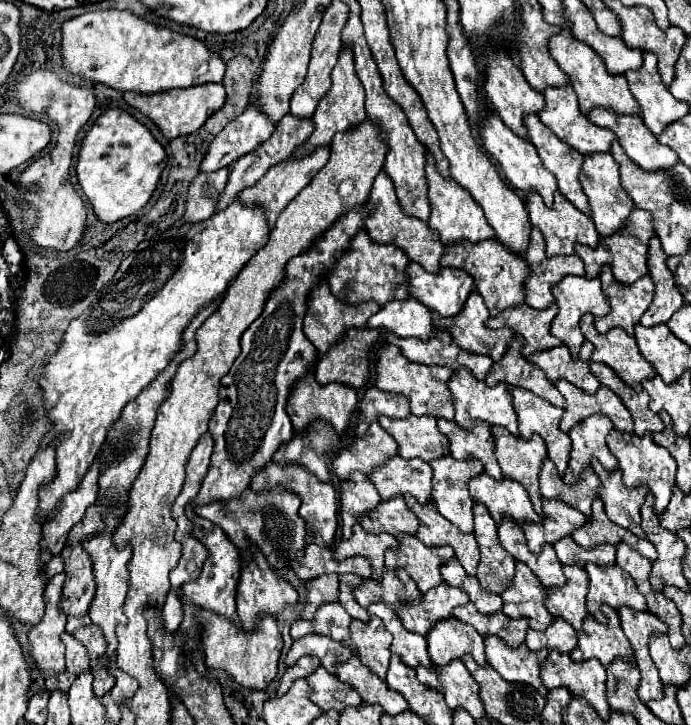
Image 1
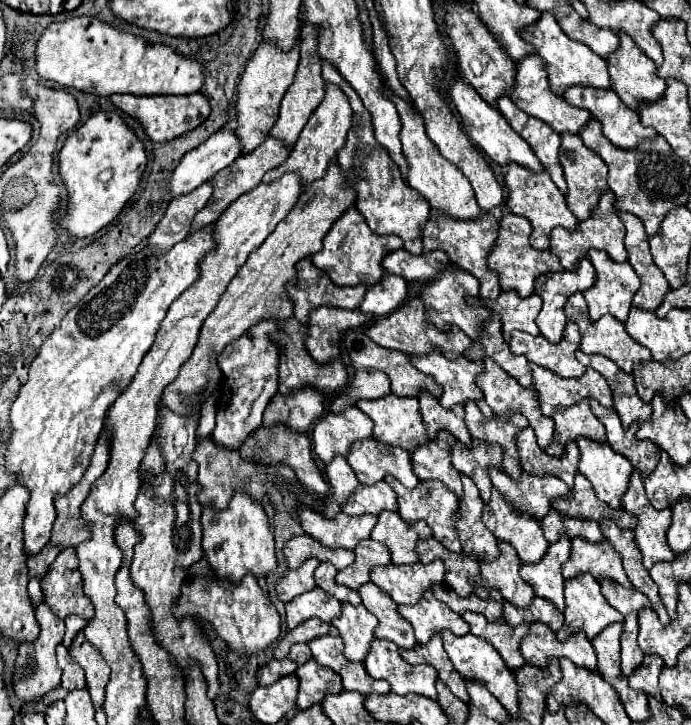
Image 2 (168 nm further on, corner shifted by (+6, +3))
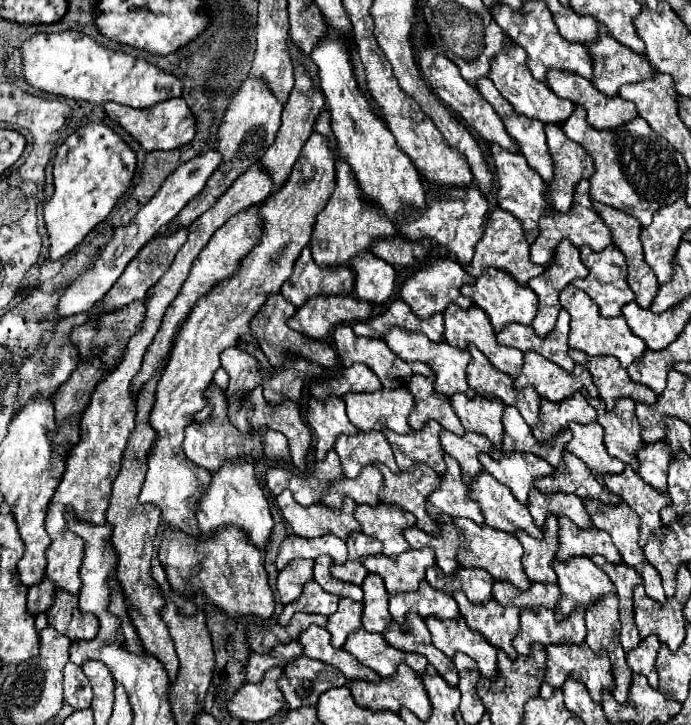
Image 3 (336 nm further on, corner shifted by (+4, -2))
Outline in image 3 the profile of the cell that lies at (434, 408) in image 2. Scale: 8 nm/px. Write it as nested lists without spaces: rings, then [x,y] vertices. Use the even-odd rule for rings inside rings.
[[[413,377],[409,381],[409,391],[415,397],[415,409],[409,415],[409,423],[415,431],[421,431],[429,419],[435,419],[447,431],[455,435],[465,435],[465,429],[455,415],[449,399],[435,393],[431,377]]]

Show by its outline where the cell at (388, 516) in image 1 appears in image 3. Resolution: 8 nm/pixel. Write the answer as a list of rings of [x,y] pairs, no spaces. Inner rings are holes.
[[[369,465],[361,471],[357,479],[341,479],[329,487],[329,493],[323,497],[323,503],[331,509],[339,509],[345,497],[351,497],[355,503],[369,503],[377,507],[381,503],[379,491],[383,489],[383,475],[377,467]]]

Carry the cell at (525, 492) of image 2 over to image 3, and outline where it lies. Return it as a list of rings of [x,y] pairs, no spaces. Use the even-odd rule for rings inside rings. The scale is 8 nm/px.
[[[531,453],[503,455],[501,461],[491,459],[489,455],[481,455],[479,461],[483,469],[491,473],[497,481],[507,485],[515,499],[523,505],[527,505],[527,495],[531,493],[533,481],[539,477],[551,477],[553,473],[553,467],[545,459]]]

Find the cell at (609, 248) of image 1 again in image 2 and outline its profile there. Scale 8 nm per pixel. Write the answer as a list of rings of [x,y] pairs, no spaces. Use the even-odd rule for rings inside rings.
[[[603,190],[601,198],[599,198],[599,202],[597,202],[597,206],[595,206],[595,210],[591,212],[591,216],[589,216],[587,220],[579,222],[575,230],[565,230],[565,228],[557,226],[557,228],[549,234],[549,242],[551,242],[549,252],[553,252],[553,254],[559,258],[561,266],[563,266],[565,270],[573,270],[575,264],[577,264],[577,260],[579,260],[581,256],[585,256],[589,248],[605,250],[613,260],[625,262],[625,260],[627,260],[627,250],[625,250],[625,246],[623,246],[623,236],[625,236],[625,228],[623,228],[621,218],[617,216],[615,206],[613,206],[613,192],[611,192],[611,190]]]

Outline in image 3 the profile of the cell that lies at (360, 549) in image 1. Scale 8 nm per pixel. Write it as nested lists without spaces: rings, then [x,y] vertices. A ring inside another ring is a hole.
[[[283,491],[277,497],[277,503],[287,525],[299,537],[321,537],[333,533],[347,541],[351,533],[361,531],[359,521],[355,519],[357,503],[353,499],[343,499],[341,509],[329,509],[321,503],[303,507],[293,499],[291,491]]]

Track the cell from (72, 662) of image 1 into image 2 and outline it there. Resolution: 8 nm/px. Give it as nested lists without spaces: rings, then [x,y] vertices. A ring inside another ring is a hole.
[[[63,644],[57,646],[57,662],[59,662],[59,668],[63,670],[63,682],[61,686],[71,692],[71,690],[77,690],[77,688],[85,688],[85,674],[83,674],[83,668],[69,656],[67,648]]]

